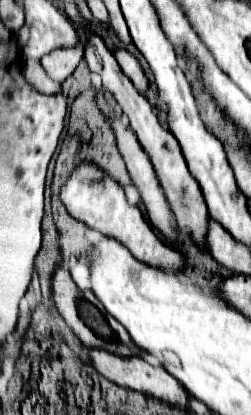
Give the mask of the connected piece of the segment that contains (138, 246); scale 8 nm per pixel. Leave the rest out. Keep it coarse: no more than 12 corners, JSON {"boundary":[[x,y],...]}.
{"boundary":[[79,162],[59,192],[67,212],[135,258],[183,268],[123,186]]}

